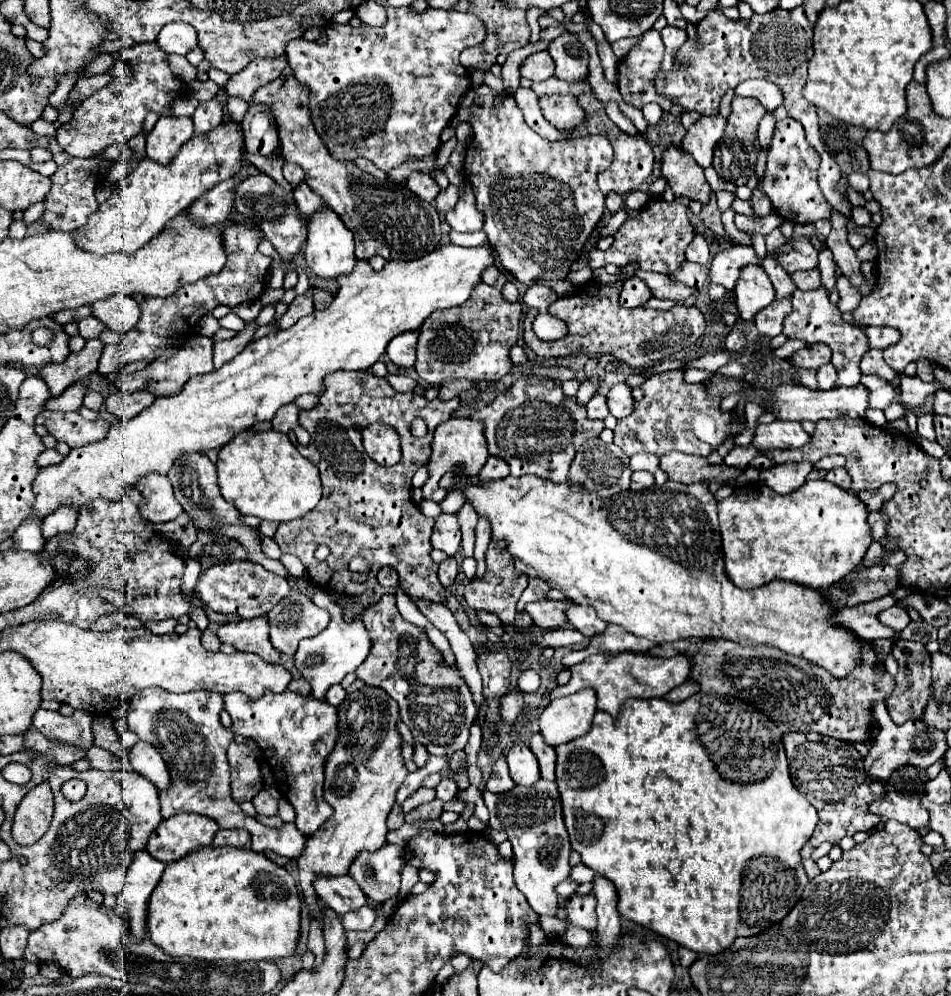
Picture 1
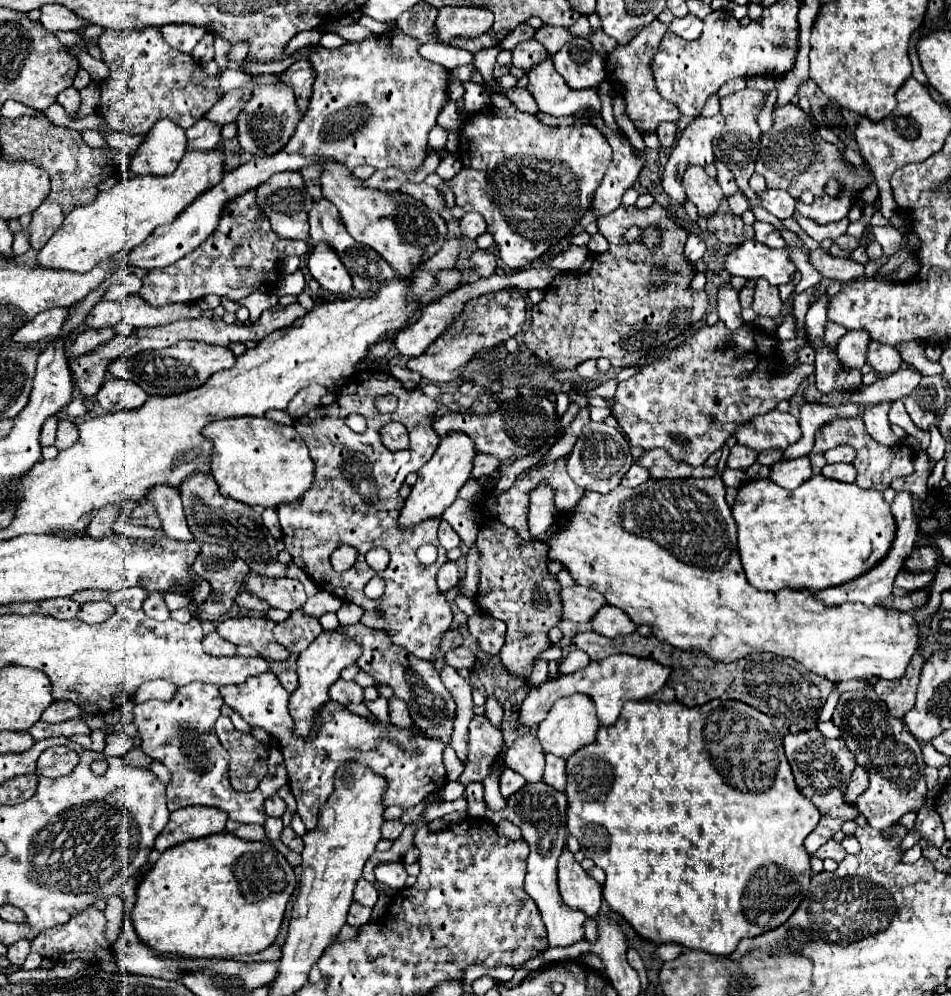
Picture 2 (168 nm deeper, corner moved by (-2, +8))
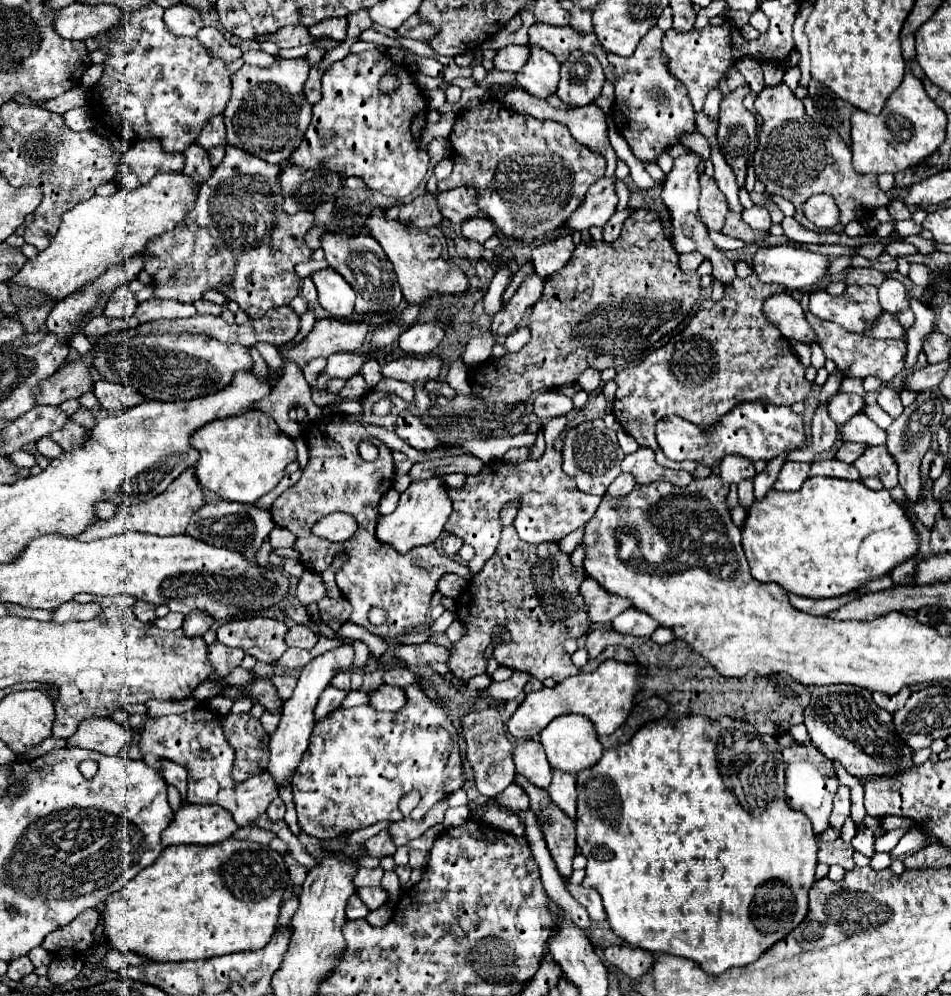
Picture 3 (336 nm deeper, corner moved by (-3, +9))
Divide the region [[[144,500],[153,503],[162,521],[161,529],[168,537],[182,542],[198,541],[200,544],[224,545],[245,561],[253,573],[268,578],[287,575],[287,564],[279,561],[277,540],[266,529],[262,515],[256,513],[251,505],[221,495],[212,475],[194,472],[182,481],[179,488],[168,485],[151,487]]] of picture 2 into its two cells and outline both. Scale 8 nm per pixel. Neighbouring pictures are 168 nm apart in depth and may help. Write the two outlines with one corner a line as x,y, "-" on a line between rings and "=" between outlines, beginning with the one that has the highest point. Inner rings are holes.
194,472
182,481
179,485
179,492
187,525
194,536
193,541
198,541
200,544
224,545
232,549
239,559
249,565
253,573
265,575
268,578
287,575
287,564
279,561
277,540
266,529
262,515
256,513
251,505
221,495
212,475
=
159,485
151,487
144,497
145,502
153,503
162,521
161,529
168,537
177,541
193,541
190,528
184,515
179,488

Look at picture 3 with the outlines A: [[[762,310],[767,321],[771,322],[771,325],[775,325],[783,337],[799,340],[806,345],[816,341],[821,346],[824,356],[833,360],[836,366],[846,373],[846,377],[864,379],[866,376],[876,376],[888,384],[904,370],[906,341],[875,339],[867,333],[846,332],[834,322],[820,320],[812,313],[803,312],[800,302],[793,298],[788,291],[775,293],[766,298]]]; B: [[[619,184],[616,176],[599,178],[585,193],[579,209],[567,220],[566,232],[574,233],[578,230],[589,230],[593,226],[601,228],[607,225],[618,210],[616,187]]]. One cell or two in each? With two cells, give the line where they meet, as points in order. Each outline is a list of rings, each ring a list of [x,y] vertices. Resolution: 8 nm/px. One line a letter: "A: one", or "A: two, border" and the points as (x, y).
A: two, border (806, 313), (806, 321), (816, 340)
B: one

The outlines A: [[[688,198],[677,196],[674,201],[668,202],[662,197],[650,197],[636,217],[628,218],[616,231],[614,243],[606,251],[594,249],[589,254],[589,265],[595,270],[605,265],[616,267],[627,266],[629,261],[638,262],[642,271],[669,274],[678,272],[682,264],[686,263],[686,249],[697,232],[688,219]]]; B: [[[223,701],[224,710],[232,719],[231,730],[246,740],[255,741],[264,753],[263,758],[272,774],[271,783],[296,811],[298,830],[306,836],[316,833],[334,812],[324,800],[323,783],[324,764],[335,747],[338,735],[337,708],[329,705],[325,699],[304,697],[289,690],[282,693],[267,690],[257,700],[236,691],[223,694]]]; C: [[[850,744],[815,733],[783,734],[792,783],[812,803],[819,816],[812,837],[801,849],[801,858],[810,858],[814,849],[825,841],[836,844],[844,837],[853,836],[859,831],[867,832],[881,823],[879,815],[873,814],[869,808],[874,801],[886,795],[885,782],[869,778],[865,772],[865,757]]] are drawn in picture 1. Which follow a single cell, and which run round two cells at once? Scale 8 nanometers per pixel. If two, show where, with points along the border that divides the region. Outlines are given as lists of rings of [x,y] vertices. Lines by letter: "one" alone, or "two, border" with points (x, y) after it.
A: one
B: one
C: one

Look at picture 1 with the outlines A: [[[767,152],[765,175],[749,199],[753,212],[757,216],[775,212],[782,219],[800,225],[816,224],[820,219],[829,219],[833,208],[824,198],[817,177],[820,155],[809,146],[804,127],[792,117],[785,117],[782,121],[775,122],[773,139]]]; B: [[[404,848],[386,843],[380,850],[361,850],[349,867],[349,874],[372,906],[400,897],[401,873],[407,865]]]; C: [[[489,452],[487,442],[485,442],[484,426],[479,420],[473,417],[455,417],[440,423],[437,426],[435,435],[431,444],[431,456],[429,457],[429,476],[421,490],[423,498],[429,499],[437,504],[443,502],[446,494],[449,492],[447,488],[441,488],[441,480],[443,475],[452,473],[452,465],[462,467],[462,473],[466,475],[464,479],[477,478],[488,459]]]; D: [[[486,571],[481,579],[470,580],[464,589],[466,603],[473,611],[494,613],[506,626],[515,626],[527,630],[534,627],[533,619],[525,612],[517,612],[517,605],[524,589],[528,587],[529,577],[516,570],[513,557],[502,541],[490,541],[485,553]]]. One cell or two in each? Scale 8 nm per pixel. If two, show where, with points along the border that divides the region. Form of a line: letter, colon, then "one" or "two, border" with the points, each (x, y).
A: two, border (758, 186), (768, 198), (773, 211)
B: one
C: one
D: one

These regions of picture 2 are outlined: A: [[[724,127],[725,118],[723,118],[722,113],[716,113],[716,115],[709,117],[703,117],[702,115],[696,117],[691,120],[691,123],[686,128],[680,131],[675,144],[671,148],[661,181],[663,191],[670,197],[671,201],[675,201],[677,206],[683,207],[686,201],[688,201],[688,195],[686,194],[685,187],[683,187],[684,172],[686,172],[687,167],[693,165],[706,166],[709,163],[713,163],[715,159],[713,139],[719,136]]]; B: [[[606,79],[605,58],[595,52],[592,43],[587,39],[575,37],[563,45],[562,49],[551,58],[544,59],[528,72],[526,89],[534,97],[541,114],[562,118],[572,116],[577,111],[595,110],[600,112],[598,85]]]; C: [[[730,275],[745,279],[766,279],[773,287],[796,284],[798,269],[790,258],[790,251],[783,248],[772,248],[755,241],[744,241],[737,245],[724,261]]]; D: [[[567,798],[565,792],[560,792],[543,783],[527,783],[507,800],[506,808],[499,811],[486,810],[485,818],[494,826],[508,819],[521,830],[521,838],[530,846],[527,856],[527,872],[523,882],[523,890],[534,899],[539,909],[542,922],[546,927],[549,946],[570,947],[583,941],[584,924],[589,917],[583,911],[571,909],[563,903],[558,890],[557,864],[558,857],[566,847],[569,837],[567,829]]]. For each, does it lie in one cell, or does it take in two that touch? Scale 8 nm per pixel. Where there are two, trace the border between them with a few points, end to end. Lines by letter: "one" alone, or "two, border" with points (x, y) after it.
A: one
B: two, border (551, 57), (554, 69), (568, 86), (576, 90), (585, 88), (593, 88), (595, 90)
C: one
D: one

